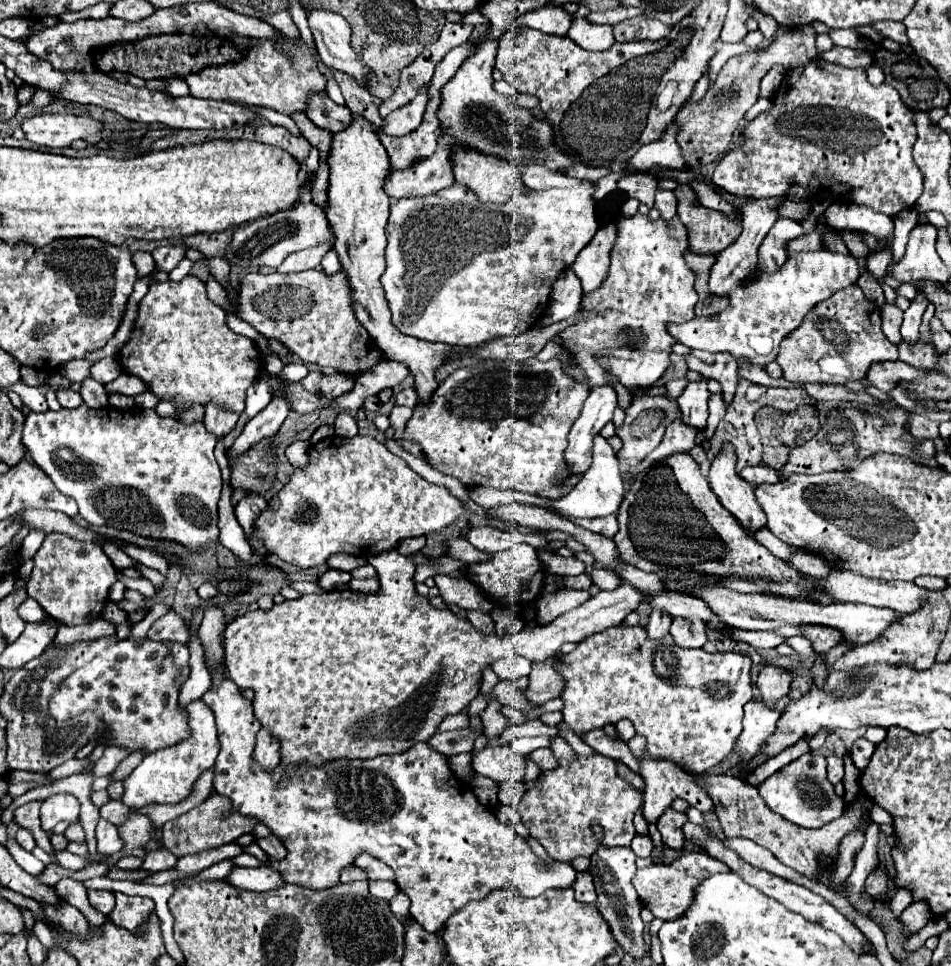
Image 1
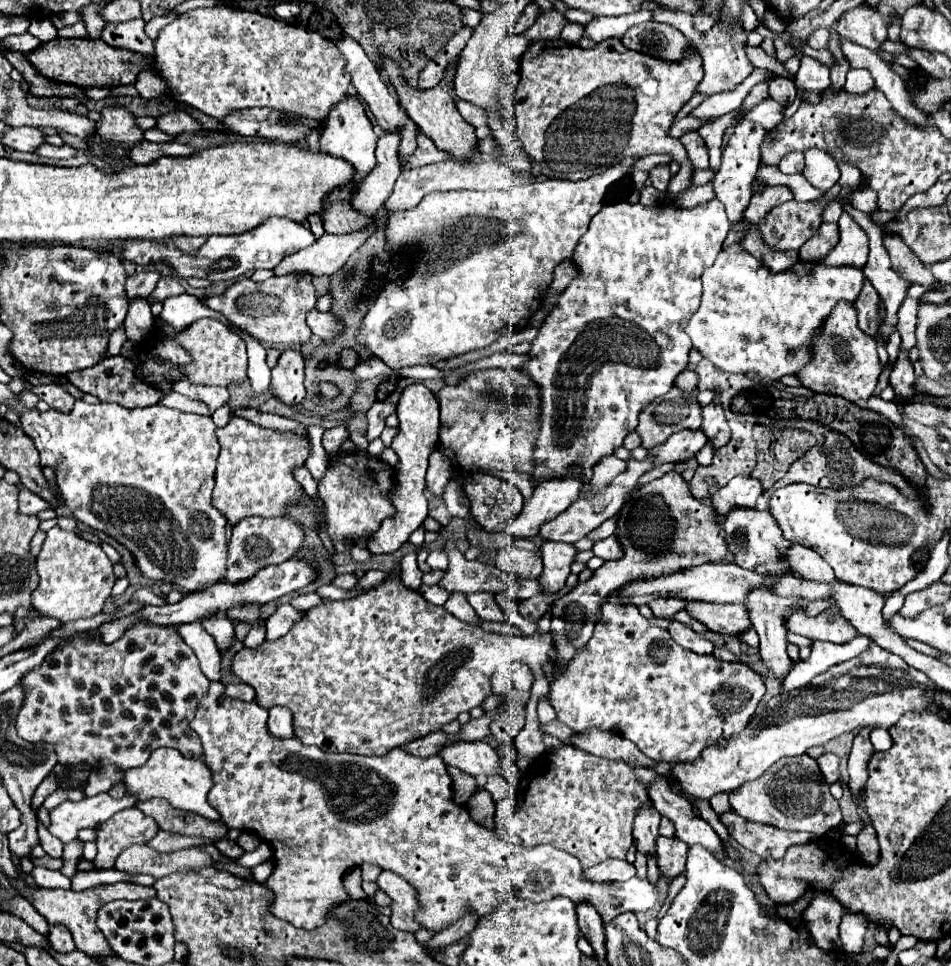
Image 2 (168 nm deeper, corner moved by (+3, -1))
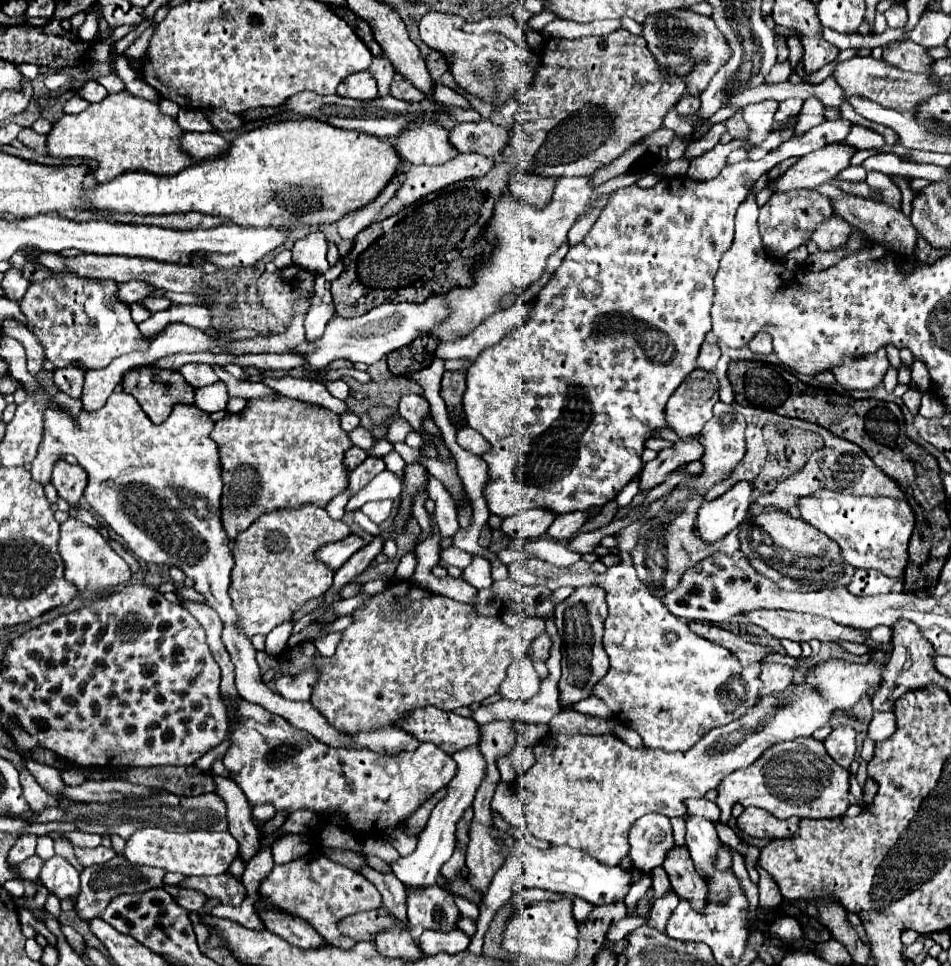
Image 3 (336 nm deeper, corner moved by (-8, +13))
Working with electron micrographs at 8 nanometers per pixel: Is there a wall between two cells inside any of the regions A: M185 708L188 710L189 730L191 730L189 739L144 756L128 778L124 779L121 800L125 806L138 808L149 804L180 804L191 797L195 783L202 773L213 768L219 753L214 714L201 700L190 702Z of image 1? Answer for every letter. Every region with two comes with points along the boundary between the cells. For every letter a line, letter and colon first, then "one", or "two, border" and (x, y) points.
A: one

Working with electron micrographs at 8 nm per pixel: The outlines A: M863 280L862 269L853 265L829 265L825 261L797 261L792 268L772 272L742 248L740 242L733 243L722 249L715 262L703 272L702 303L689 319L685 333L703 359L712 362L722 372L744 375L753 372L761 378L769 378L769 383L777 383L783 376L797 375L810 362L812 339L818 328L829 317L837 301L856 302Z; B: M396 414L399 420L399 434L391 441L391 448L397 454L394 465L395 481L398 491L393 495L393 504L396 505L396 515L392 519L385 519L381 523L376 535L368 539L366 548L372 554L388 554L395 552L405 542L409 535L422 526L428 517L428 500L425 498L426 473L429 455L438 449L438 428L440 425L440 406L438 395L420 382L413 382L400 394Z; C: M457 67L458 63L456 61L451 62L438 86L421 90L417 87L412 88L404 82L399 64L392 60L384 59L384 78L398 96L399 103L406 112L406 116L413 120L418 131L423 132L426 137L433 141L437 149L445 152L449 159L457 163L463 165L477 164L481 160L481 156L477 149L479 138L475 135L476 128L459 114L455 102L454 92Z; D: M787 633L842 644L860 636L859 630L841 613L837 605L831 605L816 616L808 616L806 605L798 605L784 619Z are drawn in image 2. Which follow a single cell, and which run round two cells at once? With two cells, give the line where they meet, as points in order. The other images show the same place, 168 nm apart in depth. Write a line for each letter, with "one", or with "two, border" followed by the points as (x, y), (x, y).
A: one
B: one
C: one
D: one

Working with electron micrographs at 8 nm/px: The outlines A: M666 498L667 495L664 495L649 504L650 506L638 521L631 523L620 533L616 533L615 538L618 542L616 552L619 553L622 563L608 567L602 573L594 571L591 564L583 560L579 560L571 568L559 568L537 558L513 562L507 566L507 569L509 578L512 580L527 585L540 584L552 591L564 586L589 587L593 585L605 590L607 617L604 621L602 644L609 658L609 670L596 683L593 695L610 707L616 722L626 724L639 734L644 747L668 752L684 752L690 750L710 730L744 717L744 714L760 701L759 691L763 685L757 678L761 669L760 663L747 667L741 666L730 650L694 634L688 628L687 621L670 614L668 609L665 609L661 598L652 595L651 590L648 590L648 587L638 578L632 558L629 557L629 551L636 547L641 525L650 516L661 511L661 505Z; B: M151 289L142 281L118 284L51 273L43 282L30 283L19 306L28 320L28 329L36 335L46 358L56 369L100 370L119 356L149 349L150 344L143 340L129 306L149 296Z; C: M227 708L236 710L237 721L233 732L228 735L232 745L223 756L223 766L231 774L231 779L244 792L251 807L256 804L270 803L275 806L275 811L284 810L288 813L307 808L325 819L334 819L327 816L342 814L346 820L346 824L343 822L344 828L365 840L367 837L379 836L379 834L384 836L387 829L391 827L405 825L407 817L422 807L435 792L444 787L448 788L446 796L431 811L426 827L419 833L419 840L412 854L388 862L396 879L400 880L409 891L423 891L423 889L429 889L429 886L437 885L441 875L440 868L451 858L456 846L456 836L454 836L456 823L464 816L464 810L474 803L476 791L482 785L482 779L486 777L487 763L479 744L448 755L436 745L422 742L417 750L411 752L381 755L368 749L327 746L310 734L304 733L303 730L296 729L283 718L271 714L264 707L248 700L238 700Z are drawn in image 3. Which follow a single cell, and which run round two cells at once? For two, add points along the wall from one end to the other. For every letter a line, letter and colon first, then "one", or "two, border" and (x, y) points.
A: one
B: two, border (118, 284), (116, 297), (128, 306)
C: two, border (451, 755), (450, 757), (456, 765), (456, 771), (445, 786)

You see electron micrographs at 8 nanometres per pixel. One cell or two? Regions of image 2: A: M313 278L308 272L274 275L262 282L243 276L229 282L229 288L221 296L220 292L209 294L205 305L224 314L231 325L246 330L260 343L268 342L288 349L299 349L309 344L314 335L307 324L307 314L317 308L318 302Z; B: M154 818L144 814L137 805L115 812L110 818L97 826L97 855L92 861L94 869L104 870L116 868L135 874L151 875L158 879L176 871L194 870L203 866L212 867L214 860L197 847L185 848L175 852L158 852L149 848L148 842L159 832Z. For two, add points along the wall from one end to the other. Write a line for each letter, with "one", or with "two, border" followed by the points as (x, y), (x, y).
A: one
B: two, border (147, 844), (136, 843), (127, 847), (113, 861), (114, 866)

